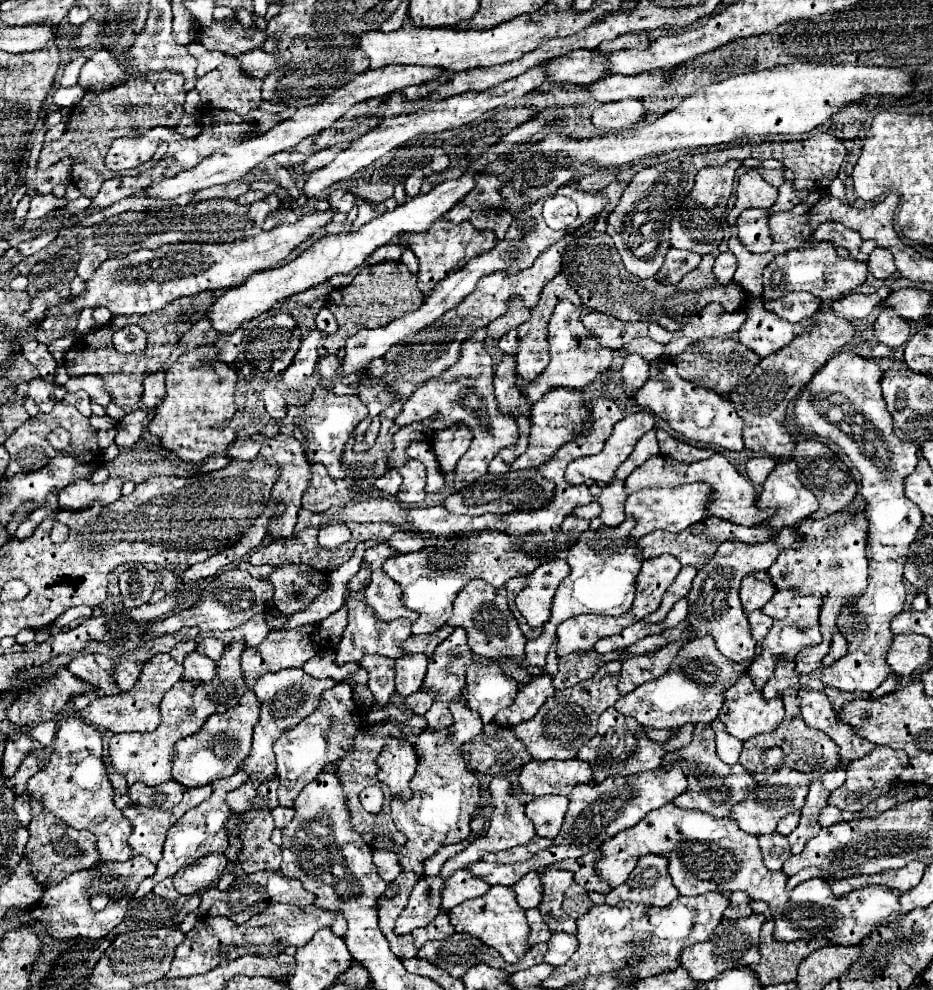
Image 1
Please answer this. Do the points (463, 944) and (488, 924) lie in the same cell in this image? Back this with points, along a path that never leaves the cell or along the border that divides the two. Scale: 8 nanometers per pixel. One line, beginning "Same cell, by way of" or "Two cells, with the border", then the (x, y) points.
Two cells, with the border (455, 932), (466, 933), (481, 940), (485, 947), (498, 952), (509, 963), (520, 961), (521, 957), (524, 957), (525, 953), (528, 952), (529, 947)

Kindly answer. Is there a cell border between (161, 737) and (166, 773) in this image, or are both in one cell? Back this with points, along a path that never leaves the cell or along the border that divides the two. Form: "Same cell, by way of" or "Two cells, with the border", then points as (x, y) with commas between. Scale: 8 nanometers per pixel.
Same cell, by way of (163, 755)

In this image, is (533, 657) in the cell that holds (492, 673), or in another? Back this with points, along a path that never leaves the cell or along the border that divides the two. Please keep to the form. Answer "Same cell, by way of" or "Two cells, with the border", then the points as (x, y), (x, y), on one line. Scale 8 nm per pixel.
Two cells, with the border (499, 661), (504, 672), (521, 685)

